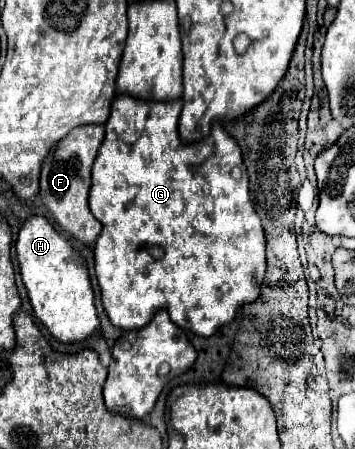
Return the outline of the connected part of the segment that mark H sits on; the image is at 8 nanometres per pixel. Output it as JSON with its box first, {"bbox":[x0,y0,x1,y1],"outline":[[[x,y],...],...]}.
{"bbox":[16,215,100,341],"outline":[[[32,215],[22,223],[16,239],[16,259],[36,317],[58,341],[82,341],[96,331],[100,323],[86,261],[46,217]]]}

